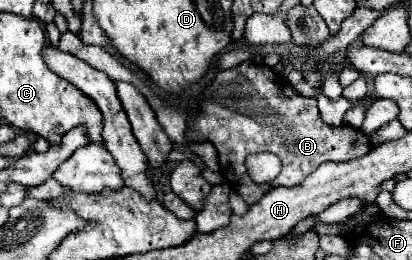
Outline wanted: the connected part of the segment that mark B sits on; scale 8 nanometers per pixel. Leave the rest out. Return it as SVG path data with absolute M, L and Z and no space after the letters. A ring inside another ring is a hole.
M242 62L242 64L234 66L234 68L222 70L214 78L214 82L206 88L206 92L202 96L204 108L202 108L200 116L198 116L198 120L192 122L192 128L202 132L204 138L216 146L222 176L246 200L248 206L256 204L260 200L260 194L270 190L270 184L254 184L252 178L248 176L244 160L252 152L274 152L276 156L280 156L282 172L278 174L278 180L286 180L286 186L294 186L294 184L300 184L308 174L312 174L312 170L316 170L322 162L360 158L360 156L368 154L370 148L372 148L370 146L372 142L370 142L370 138L364 132L360 132L360 130L356 130L356 128L352 128L348 124L342 124L338 128L332 128L332 126L324 124L314 98L302 98L302 96L284 96L284 98L276 98L274 96L274 98L268 98L268 94L264 94L264 92L276 94L274 82L282 82L282 76L276 74L272 68L268 68L266 64ZM254 92L262 94L264 98L268 98L268 102L260 102Z

